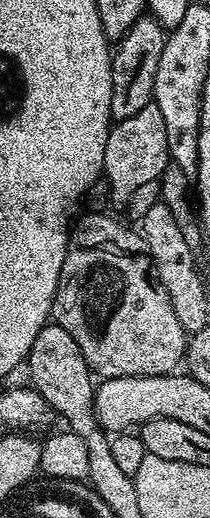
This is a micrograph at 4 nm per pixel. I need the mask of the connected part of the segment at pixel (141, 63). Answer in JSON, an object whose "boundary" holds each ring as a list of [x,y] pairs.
{"boundary":[[[143,16],[117,41],[111,57],[112,102],[110,115],[113,121],[130,118],[153,99],[156,68],[159,66],[163,42],[166,37],[162,25],[150,16]]]}

